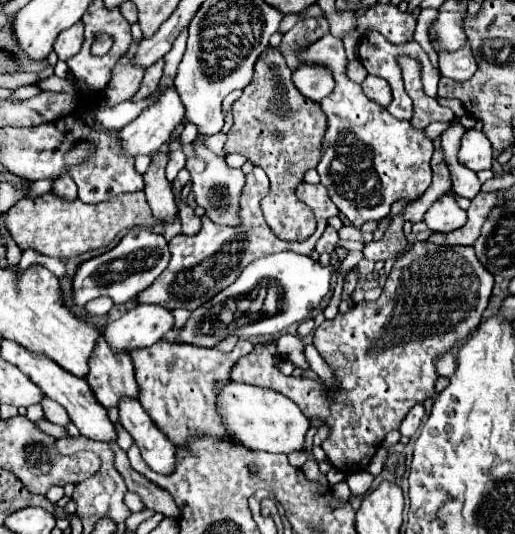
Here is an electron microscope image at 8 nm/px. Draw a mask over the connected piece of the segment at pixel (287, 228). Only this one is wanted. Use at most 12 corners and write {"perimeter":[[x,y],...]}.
{"perimeter":[[275,46],[233,104],[225,152],[261,166],[283,240],[315,232],[295,186],[321,158],[321,106]]}

